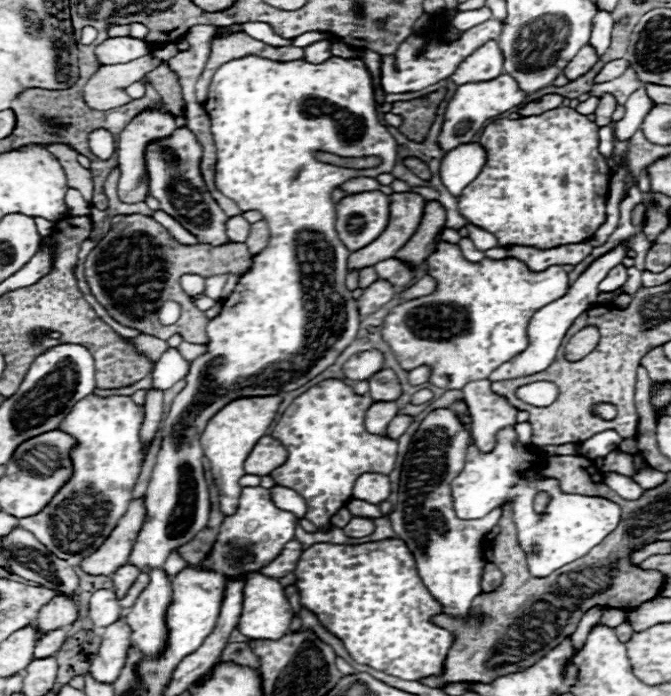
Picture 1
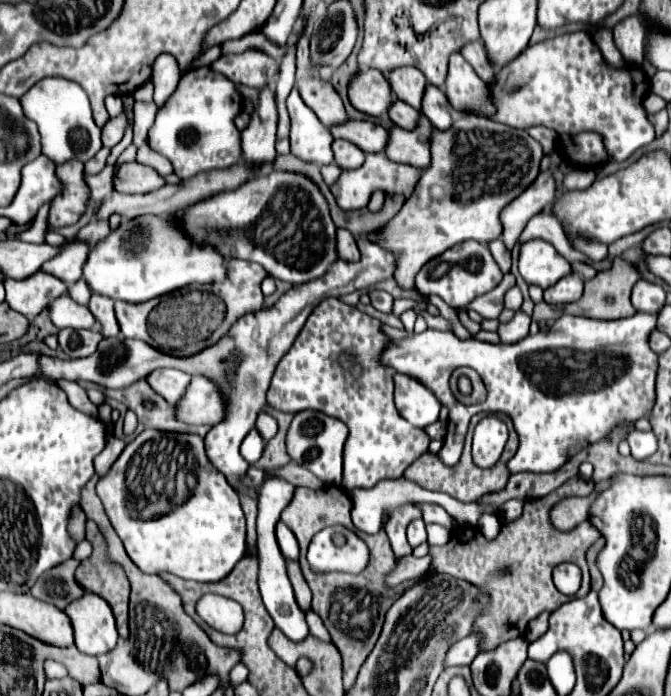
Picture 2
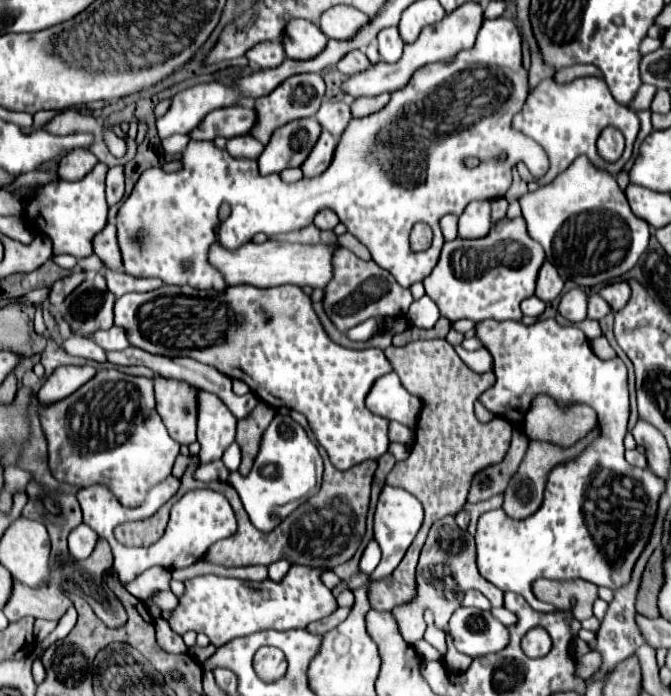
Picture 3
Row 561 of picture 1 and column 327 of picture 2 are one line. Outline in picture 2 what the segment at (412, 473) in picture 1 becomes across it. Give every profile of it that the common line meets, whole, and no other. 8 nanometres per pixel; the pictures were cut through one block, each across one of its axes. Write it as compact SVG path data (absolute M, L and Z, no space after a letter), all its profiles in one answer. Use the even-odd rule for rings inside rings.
M304 410L294 414L290 424L286 444L292 460L304 468L308 468L316 478L320 478L328 486L338 486L342 482L342 448L348 438L348 428L344 422L314 410Z

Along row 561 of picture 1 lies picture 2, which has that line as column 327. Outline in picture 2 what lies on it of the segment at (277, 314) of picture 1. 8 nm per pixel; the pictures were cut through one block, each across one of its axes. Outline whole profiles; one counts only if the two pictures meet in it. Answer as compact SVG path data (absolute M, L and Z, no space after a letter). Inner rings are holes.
M294 88L286 100L290 114L290 146L292 154L304 162L326 166L334 162L332 154L332 132L316 118L316 114L304 104L298 90Z

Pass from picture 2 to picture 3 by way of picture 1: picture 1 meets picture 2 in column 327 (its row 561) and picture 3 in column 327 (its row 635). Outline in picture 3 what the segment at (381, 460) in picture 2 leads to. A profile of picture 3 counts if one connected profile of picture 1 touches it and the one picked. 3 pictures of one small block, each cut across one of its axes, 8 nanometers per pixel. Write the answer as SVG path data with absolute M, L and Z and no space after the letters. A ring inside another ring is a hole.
M242 284L242 286L230 286L228 290L224 292L216 292L216 290L198 290L198 288L192 288L192 286L162 286L154 292L146 292L146 294L124 294L122 298L118 298L114 302L114 324L124 328L126 334L128 334L128 340L132 346L136 348L142 348L150 354L160 354L160 356L170 356L170 358L176 358L176 356L188 356L196 362L202 362L202 364L208 364L212 368L216 368L218 372L222 372L224 376L228 378L238 378L238 380L244 380L250 390L262 400L266 402L268 406L272 408L290 408L290 410L296 410L296 412L302 412L310 426L312 426L312 432L316 434L316 438L320 440L320 444L326 448L332 464L338 468L338 470L350 470L352 466L364 462L364 460L378 460L386 450L388 450L388 444L390 444L390 438L388 438L388 420L386 418L380 418L376 414L372 414L364 400L370 392L370 388L374 386L374 382L384 376L384 374L390 374L392 372L392 364L390 360L386 358L386 354L380 350L380 348L366 348L366 350L352 350L352 348L344 348L340 344L336 344L324 330L322 322L318 320L314 308L312 308L312 300L310 296L306 296L302 292L300 286L292 286L292 284L286 284L286 286L276 286L276 288L254 288L254 286L248 286L248 284Z

